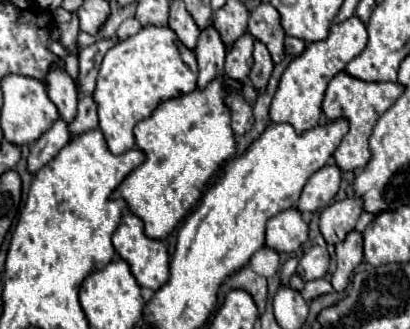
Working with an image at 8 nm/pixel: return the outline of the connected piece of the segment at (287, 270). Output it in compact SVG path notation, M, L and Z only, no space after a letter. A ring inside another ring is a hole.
M291 257L287 259L287 261L285 261L285 265L281 267L281 285L283 285L283 287L289 287L289 279L297 273L299 260L299 257Z

